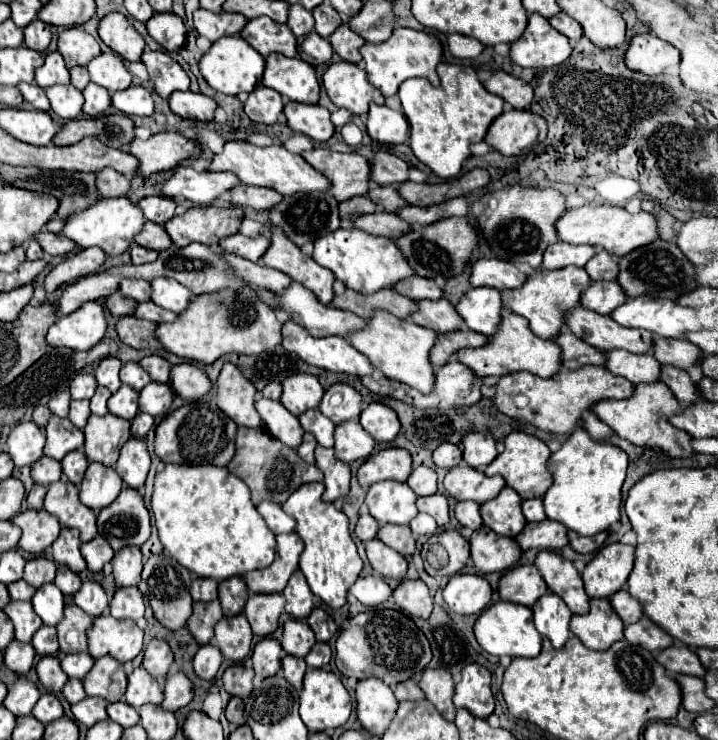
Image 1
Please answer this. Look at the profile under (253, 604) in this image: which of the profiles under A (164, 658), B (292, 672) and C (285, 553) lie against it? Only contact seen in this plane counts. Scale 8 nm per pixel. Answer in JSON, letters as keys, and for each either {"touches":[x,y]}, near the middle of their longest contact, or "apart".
{"A":"apart","B":"apart","C":{"touches":[266,593]}}

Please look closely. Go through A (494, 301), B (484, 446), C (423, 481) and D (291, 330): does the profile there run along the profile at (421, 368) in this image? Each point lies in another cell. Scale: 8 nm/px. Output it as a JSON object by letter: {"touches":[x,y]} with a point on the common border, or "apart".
{"A":"apart","B":"apart","C":"apart","D":{"touches":[361,353]}}

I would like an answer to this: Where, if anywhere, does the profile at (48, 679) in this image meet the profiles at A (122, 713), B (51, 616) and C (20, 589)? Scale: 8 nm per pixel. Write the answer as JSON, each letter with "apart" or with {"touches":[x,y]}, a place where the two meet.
{"A":"apart","B":"apart","C":"apart"}

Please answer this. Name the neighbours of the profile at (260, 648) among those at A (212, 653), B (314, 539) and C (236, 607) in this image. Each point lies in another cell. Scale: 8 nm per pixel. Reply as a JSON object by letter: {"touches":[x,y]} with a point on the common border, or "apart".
{"A":"apart","B":"apart","C":"apart"}

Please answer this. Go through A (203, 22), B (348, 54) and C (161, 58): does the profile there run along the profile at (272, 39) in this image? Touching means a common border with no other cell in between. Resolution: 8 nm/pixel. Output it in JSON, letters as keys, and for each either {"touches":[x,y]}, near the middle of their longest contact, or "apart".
{"A":{"touches":[243,27]},"B":"apart","C":"apart"}

